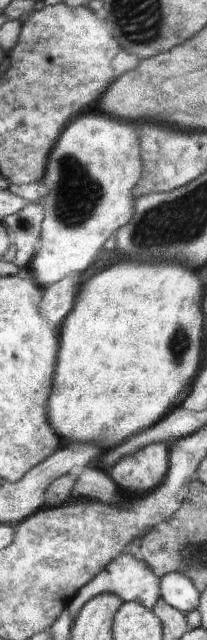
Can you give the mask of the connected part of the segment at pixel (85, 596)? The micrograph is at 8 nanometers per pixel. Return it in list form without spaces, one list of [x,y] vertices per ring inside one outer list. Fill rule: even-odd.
[[[130,552],[128,554],[120,554],[110,562],[106,570],[99,572],[94,579],[91,580],[86,586],[82,588],[72,598],[71,602],[67,605],[67,611],[74,617],[80,612],[80,609],[90,599],[95,596],[104,595],[106,592],[115,593],[116,596],[123,598],[124,603],[128,601],[138,602],[145,605],[148,609],[153,609],[158,602],[158,584],[156,584],[156,576],[154,571],[150,572],[144,566],[144,560],[138,560]]]

